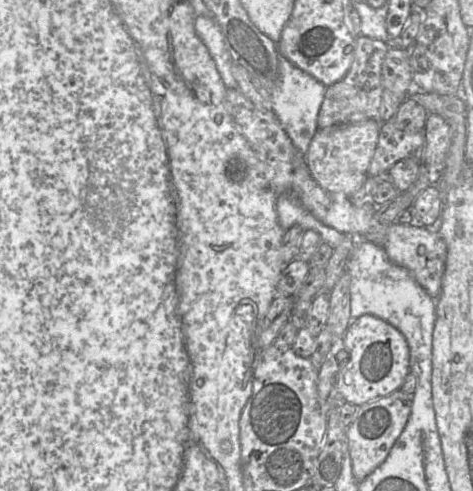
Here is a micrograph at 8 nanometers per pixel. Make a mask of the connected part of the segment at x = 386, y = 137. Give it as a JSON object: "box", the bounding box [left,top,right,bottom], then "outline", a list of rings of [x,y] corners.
{"box":[368,120,425,176],"outline":[[[393,120],[381,124],[378,143],[368,168],[368,176],[376,176],[405,158],[421,157],[425,143],[423,132],[405,132],[398,129]]]}

